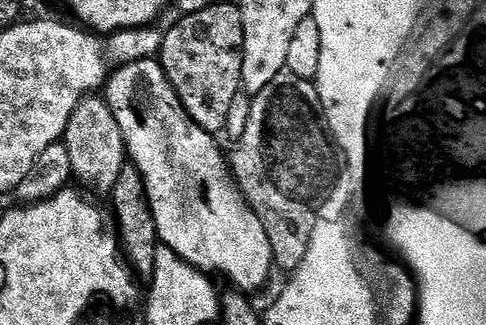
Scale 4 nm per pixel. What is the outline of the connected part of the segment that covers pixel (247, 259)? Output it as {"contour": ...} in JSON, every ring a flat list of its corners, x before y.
{"contour":[[143,58,142,60,134,60,125,66,117,66,108,75,108,81,102,87,102,97,108,103,110,112,114,112,114,120,118,120,118,128,122,128,122,140,124,146,128,150,128,157,131,165,142,176,144,187,146,188,146,196,150,200,150,208,154,212,154,224,156,225,157,239,163,245,168,246,178,256,182,256,182,260,186,260,194,268,205,272,213,272,217,270,224,278,229,278,231,285,241,292,253,292,252,290,260,290,268,282,268,277,274,274,274,263,272,253,270,252,270,236,266,236,266,228,262,228,262,220,258,220,256,213,250,208,250,204,244,199,244,193,236,185,231,173,229,163,226,161,226,154,220,151,220,146,216,143,217,139,211,134,207,134,198,123,193,122,192,117,184,110,184,106,180,102,176,90,170,84,170,80,166,76,166,72,160,67,156,58]]}

